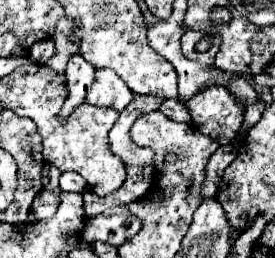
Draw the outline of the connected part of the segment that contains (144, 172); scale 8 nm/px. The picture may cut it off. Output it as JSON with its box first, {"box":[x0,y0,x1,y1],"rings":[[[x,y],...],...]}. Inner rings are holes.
{"box":[84,95,154,217],"rings":[[[140,95],[140,97],[134,97],[134,101],[132,101],[124,111],[120,112],[118,121],[116,121],[114,127],[110,129],[110,151],[112,151],[118,159],[122,159],[122,163],[124,163],[128,175],[126,175],[124,185],[122,185],[120,189],[116,189],[116,193],[112,193],[112,195],[98,197],[98,195],[92,195],[92,193],[84,193],[84,213],[86,213],[88,217],[96,217],[98,213],[106,211],[108,207],[124,205],[124,203],[136,201],[136,199],[140,199],[140,197],[144,197],[144,195],[148,193],[148,189],[150,189],[150,185],[152,185],[152,175],[154,175],[154,167],[152,167],[152,157],[154,157],[154,153],[152,153],[150,149],[138,147],[138,145],[130,139],[130,135],[128,135],[128,131],[130,131],[130,127],[132,127],[132,121],[136,121],[136,117],[140,117],[140,115],[144,115],[144,99],[142,99],[142,95]]]}

